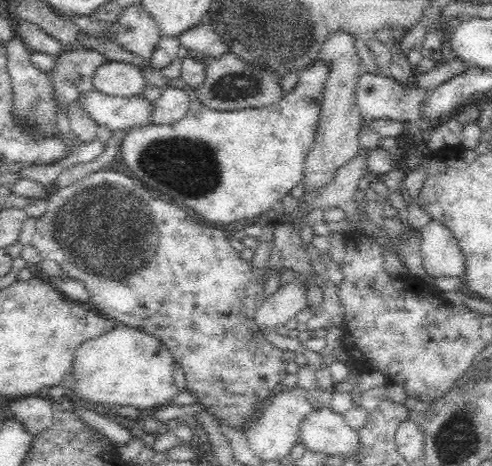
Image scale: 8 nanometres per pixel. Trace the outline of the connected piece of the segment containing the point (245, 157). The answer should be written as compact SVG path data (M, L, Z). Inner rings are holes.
M315 61L298 73L297 83L278 103L266 107L244 107L241 110L218 111L207 108L197 98L196 90L183 80L172 82L173 87L185 88L190 106L187 116L175 125L152 125L126 131L119 157L123 166L131 170L132 177L151 193L169 196L169 200L199 214L211 225L234 224L253 219L276 209L283 198L303 180L304 163L318 130L324 86L330 74L328 63Z

